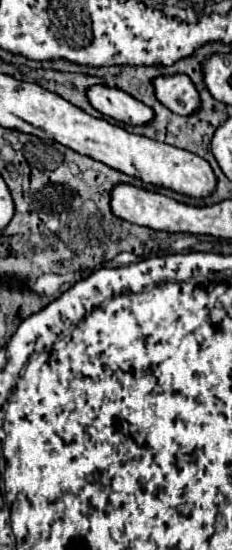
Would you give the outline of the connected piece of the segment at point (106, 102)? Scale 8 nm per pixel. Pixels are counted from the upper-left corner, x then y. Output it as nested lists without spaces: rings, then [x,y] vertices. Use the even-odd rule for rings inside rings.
[[[92,85],[86,89],[86,97],[98,113],[112,117],[120,123],[144,125],[144,123],[150,123],[154,117],[150,107],[146,107],[138,99],[130,97],[122,89],[112,89],[106,85]]]

